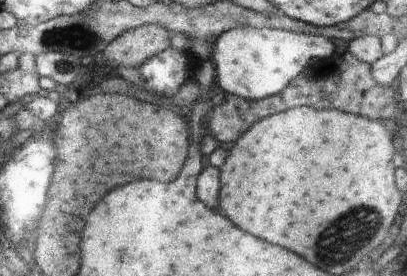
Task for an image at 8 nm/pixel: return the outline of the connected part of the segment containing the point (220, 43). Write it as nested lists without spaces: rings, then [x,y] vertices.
[[[231,28],[213,40],[211,60],[216,71],[216,87],[246,100],[260,100],[282,92],[293,77],[303,73],[311,59],[331,57],[335,45],[319,34],[281,28]]]

